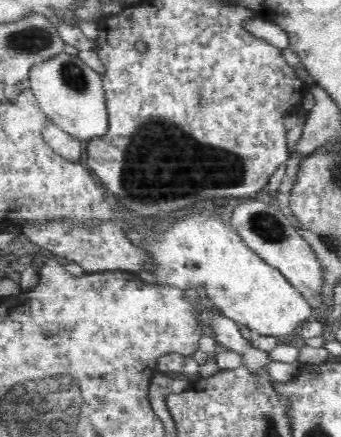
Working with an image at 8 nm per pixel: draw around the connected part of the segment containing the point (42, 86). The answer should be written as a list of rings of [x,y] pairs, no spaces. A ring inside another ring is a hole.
[[[60,54],[36,64],[31,69],[28,81],[47,121],[56,124],[65,134],[88,143],[106,137],[109,115],[102,78],[78,55]]]

